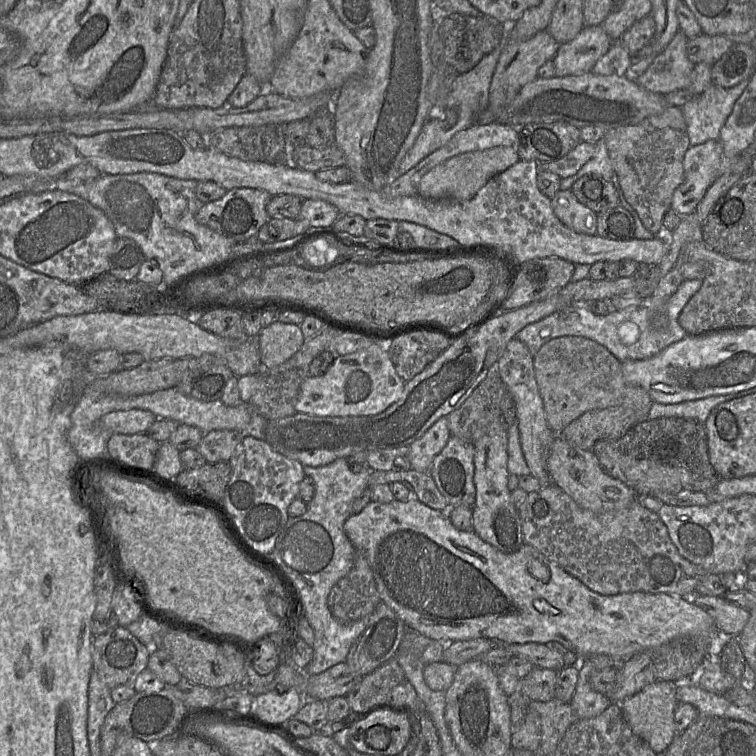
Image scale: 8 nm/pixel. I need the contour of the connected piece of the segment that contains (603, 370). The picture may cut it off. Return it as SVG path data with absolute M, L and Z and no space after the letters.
M561 336L546 342L533 357L535 378L543 399L546 420L554 432L561 432L572 421L587 411L610 407L628 407L636 411L639 422L646 420L652 399L639 385L628 382L622 371L622 362L603 345L583 336Z

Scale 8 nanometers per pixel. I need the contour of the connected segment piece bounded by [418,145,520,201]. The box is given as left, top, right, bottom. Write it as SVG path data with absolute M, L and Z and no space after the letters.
M516 145L496 146L485 150L477 150L456 155L435 166L421 179L418 194L427 199L454 199L468 201L493 176L505 171L519 161Z

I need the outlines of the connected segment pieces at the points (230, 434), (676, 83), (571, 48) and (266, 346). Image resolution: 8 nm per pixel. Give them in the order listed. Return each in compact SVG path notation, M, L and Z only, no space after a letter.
M213 430L203 433L200 443L195 447L207 463L229 461L242 435L233 430Z
M679 30L648 69L638 77L634 77L637 84L662 95L687 89L695 67L687 56L688 41L685 34Z
M602 25L584 26L572 41L559 46L553 58L555 76L590 72L600 57L609 51L612 43Z
M280 321L261 329L258 347L264 369L275 368L296 354L304 343L303 333L296 324Z

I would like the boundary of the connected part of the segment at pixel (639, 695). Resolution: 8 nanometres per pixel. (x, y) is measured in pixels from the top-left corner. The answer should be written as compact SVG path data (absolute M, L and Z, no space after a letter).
M659 680L620 702L624 719L633 733L645 741L656 754L665 752L676 736L674 714L679 704L676 698L677 687L674 681Z

